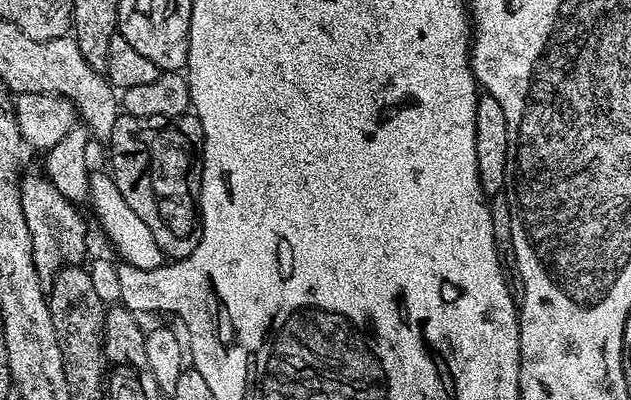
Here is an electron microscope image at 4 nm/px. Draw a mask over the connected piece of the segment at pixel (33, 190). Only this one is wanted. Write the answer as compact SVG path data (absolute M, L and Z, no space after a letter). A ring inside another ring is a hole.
M25 174L19 185L21 205L24 207L29 234L32 236L33 262L36 263L37 273L43 277L47 276L48 266L51 265L56 254L66 257L65 260L71 265L83 266L87 262L88 225L77 210L79 208L67 200L62 192L54 190L49 178L41 174L39 176Z

